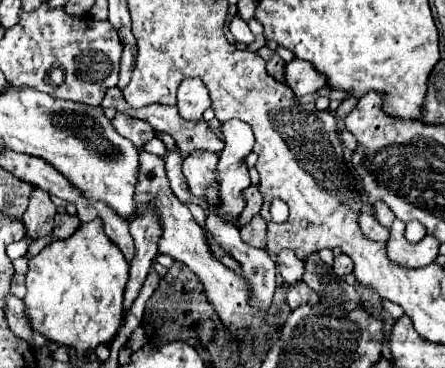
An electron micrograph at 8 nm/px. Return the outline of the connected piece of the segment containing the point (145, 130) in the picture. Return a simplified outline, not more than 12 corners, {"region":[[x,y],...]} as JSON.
{"region":[[117,113],[115,131],[137,149],[155,137],[147,121]]}

